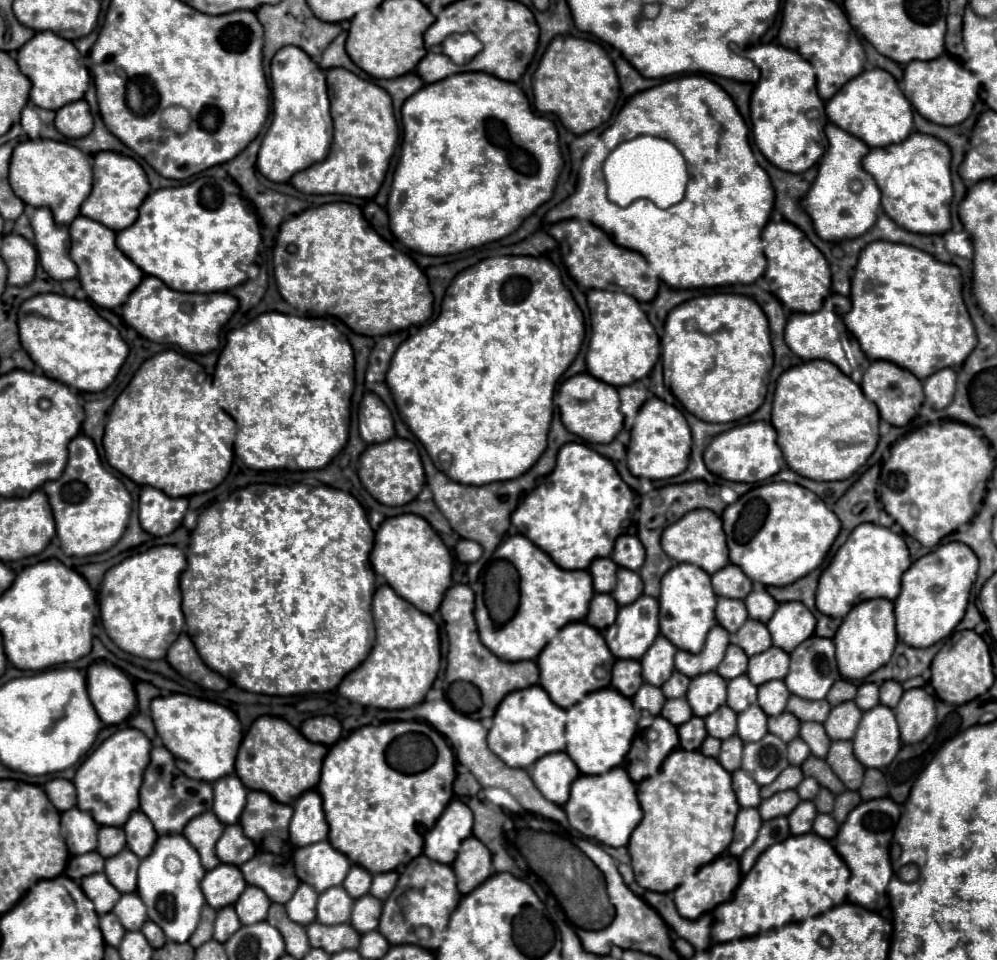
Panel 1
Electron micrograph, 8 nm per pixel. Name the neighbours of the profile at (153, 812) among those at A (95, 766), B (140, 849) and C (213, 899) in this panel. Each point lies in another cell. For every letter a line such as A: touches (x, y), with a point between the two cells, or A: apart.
A: touches (142, 777)
B: touches (150, 821)
C: apart

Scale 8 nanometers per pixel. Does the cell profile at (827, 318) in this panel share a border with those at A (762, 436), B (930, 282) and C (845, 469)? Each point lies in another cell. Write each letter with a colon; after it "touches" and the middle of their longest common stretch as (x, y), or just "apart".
A: apart
B: touches (850, 331)
C: touches (830, 362)

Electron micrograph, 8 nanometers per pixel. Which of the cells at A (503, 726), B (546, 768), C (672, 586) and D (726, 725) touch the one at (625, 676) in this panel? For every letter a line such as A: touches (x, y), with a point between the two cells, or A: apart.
A: apart
B: apart
C: apart
D: apart

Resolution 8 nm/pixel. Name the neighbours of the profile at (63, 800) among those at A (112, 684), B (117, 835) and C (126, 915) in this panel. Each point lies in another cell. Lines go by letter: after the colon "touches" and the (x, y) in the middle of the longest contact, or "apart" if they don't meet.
A: apart
B: apart
C: apart

